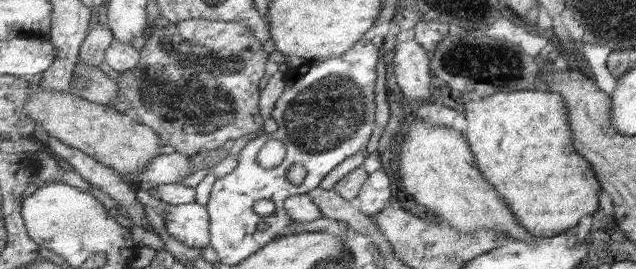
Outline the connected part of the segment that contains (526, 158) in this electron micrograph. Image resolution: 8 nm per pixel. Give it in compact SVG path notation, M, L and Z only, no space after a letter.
M520 90L510 93L494 93L481 101L462 105L467 125L467 139L476 157L480 173L502 195L508 207L518 217L520 225L532 235L551 238L574 229L588 214L598 211L598 193L603 187L598 183L590 163L576 153L572 145L570 117L565 100L560 93L538 90Z

